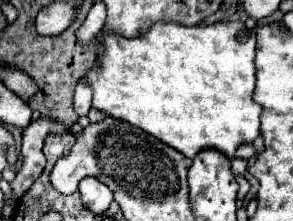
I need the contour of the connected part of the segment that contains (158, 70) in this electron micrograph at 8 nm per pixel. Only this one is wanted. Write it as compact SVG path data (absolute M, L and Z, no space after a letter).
M158 21L146 33L134 39L126 39L110 29L102 29L100 41L104 51L84 75L94 93L94 109L154 135L186 157L194 157L198 151L214 147L234 159L238 145L252 143L260 135L262 109L252 101L256 83L256 33L242 21L218 21L214 25L190 27L176 21Z

